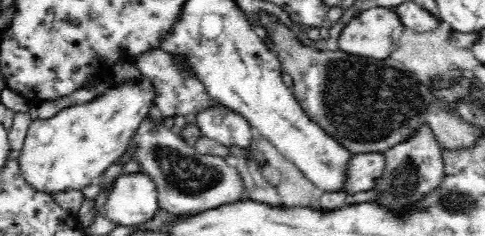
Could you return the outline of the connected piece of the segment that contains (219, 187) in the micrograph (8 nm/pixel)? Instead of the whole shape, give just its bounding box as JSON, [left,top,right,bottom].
[130,115,244,216]

